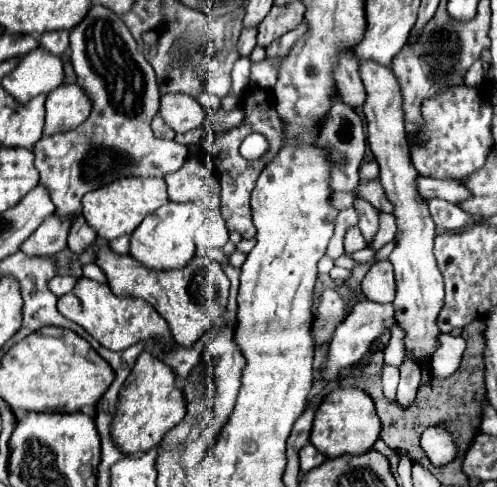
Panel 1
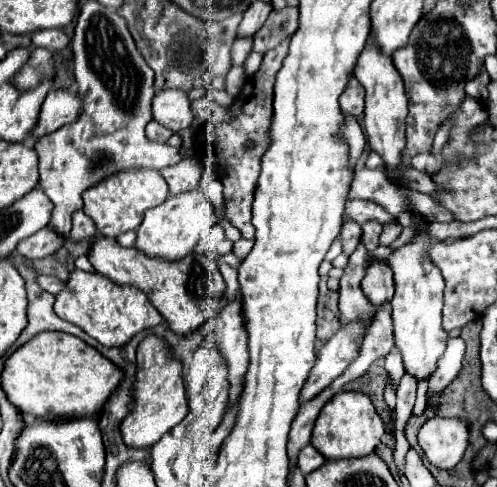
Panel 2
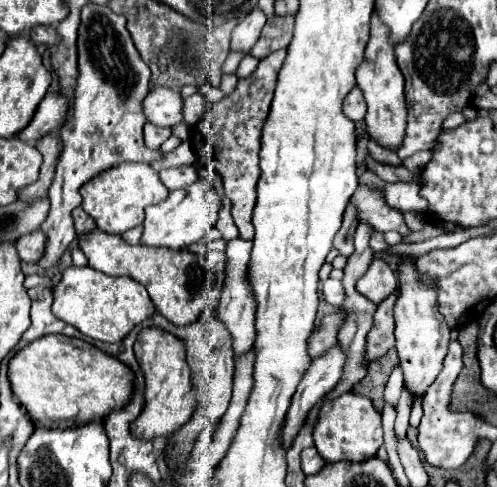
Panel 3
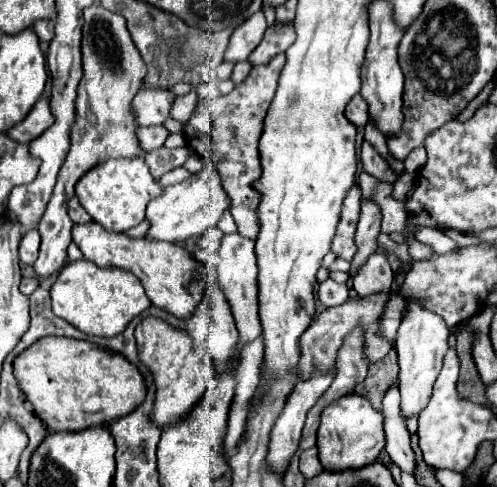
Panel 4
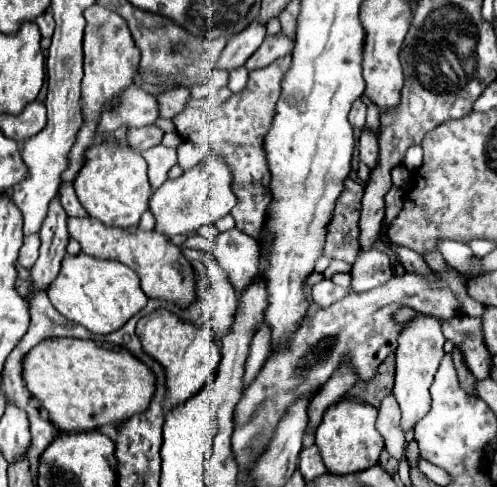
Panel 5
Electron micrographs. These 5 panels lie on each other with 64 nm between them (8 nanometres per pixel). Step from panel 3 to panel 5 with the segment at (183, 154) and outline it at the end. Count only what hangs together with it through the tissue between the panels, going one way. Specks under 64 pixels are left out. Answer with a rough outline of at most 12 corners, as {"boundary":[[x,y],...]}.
{"boundary":[[162,144],[142,152],[154,188],[178,164],[176,148]]}

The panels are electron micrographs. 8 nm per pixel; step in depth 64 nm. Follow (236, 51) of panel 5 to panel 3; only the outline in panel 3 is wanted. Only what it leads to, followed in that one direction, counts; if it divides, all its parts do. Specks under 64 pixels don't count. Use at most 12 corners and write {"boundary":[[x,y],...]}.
{"boundary":[[252,10],[232,32],[232,50],[244,54],[266,24],[262,10]]}

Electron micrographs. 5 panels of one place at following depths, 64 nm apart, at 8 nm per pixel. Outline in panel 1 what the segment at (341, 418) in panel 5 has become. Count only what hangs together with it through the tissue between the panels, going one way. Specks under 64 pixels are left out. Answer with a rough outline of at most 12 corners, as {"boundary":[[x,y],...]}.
{"boundary":[[358,388],[316,408],[310,442],[328,458],[368,452],[380,432]]}

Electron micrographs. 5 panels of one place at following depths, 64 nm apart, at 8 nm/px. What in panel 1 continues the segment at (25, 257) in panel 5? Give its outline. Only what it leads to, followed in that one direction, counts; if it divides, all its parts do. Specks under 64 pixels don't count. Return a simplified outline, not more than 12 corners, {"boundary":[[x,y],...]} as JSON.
{"boundary":[[52,214],[20,246],[30,256],[52,256],[66,248],[74,216]]}

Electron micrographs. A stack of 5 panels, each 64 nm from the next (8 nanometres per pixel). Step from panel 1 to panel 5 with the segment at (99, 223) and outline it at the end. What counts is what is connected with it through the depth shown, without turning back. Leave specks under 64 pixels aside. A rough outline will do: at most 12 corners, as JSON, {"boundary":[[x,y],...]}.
{"boundary":[[132,148],[88,150],[74,190],[88,216],[138,226],[154,194]]}

